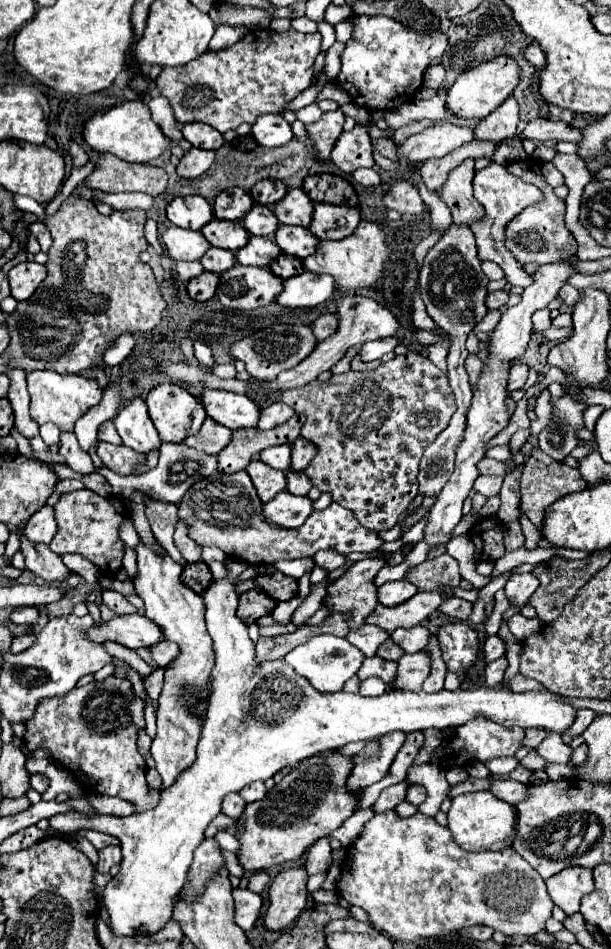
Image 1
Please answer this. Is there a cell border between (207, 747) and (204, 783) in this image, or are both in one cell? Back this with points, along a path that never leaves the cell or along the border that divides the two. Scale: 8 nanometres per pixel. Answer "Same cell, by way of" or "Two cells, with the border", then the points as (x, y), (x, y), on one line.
Same cell, by way of (205, 765)

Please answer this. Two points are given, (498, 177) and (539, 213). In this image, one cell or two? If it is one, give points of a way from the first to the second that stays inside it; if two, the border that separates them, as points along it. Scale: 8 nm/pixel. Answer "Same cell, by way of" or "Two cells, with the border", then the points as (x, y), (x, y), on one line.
Two cells, with the border (508, 168), (514, 176), (520, 177), (524, 182), (537, 186), (543, 192), (545, 200), (522, 210), (520, 214), (514, 216), (506, 224), (505, 236)

